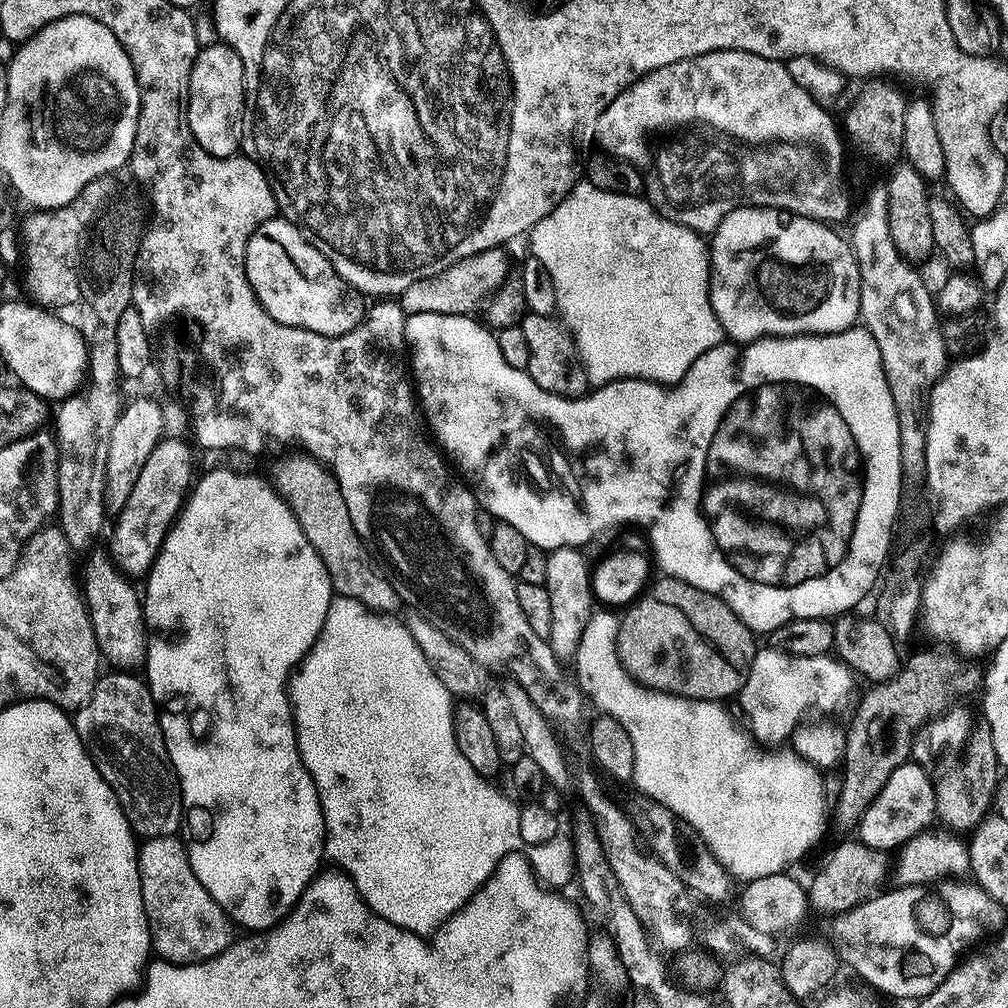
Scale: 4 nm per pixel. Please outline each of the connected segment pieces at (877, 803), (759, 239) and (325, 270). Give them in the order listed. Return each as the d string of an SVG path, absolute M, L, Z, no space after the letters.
M912 760L894 770L857 824L856 832L861 843L872 849L892 852L933 825L936 814L936 789L928 773L925 767Z
M739 208L730 210L726 218L716 227L710 236L710 300L718 322L722 326L725 337L732 342L751 342L777 336L827 336L843 334L857 323L860 315L860 275L858 262L852 252L852 245L847 239L839 236L835 227L822 224L818 220L808 220L804 216L794 216L778 208Z
M273 218L256 227L254 234L250 234L246 242L244 269L246 278L252 289L256 291L258 302L266 310L266 314L270 314L270 318L286 326L305 328L323 336L341 336L351 328L355 328L362 319L362 308L360 312L360 304L355 300L357 297L330 266L328 259L313 244L309 244L307 236L303 235L289 220Z

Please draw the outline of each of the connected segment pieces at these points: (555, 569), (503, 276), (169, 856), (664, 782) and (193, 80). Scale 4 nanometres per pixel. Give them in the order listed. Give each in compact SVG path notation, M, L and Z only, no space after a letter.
M553 548L548 552L543 585L550 594L554 626L550 626L547 641L552 645L554 654L561 658L575 657L582 630L594 611L592 568L582 553L580 548Z
M503 247L482 250L470 258L462 258L454 266L442 270L442 274L431 276L422 282L414 282L401 292L398 297L400 309L405 317L414 314L442 314L443 316L472 316L476 311L483 309L509 283L508 280L508 256Z
M179 835L154 836L145 839L139 845L138 870L142 882L142 902L148 919L148 929L152 935L152 947L155 955L161 960L169 960L172 964L194 964L197 960L209 960L232 948L233 921L228 915L210 898L210 894L198 882L198 874L190 866L188 857L188 845Z
M656 692L652 702L642 702L634 704L632 710L636 712L636 720L640 724L640 730L634 734L640 736L640 776L634 781L634 787L641 793L641 797L652 800L655 804L660 804L663 808L675 814L681 822L691 827L695 832L699 832L701 838L710 846L710 850L722 862L722 866L728 875L740 882L766 878L775 872L783 872L795 860L800 860L816 843L820 840L820 834L824 830L824 812L826 805L823 796L823 782L819 771L805 763L800 756L791 750L776 752L780 750L757 750L746 738L740 736L734 728L733 722L724 713L725 705L715 700L691 700L685 696L671 696L669 700L656 700Z
M213 42L201 47L196 53L188 87L188 125L198 146L202 146L202 150L206 150L206 154L214 158L234 156L241 151L240 139L244 129L244 71L238 54L223 42Z

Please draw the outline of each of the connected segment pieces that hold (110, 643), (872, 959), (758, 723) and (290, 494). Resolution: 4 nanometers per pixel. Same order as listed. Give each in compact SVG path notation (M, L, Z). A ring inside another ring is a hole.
M87 549L88 557L82 564L82 595L88 606L88 617L96 635L96 645L100 647L101 657L120 670L132 670L144 663L146 629L142 596L132 589L133 581L116 567L109 549Z
M946 882L935 890L918 884L896 886L893 892L885 890L879 896L854 906L848 912L833 915L830 944L837 961L843 967L845 964L850 971L857 972L870 987L877 988L896 1000L923 1000L951 974L962 953L969 947L967 944L978 939L987 928L999 929L999 924L1006 916L1005 909L990 899L979 886L970 888L958 884L961 883Z
M761 647L750 666L750 678L746 678L746 686L738 694L740 708L752 731L751 739L760 746L779 745L776 743L780 740L780 716L800 716L807 708L828 708L832 700L836 704L846 703L852 692L852 679L852 669L835 655L791 656Z
M301 457L286 460L277 466L274 487L290 506L294 518L298 518L298 526L302 526L302 534L306 534L306 542L310 542L318 558L322 558L322 566L326 566L333 593L360 602L372 612L399 613L399 608L402 608L400 595L394 586L390 586L387 578L380 575L368 554L368 547L354 530L354 522L350 522L350 510L346 510L346 502L336 480L319 463Z

